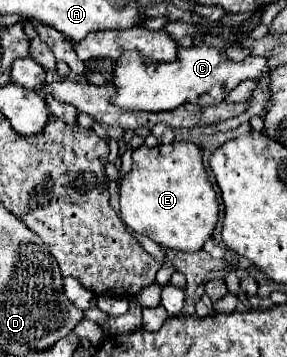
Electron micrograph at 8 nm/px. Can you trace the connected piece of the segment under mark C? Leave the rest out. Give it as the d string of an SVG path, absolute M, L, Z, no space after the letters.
M195 45L189 49L179 49L177 61L173 63L145 63L139 51L125 51L113 67L113 87L115 95L111 103L127 111L171 111L185 101L199 103L201 107L221 103L231 89L235 89L245 79L259 79L265 71L265 57L251 55L249 59L235 63L223 53L209 45Z

